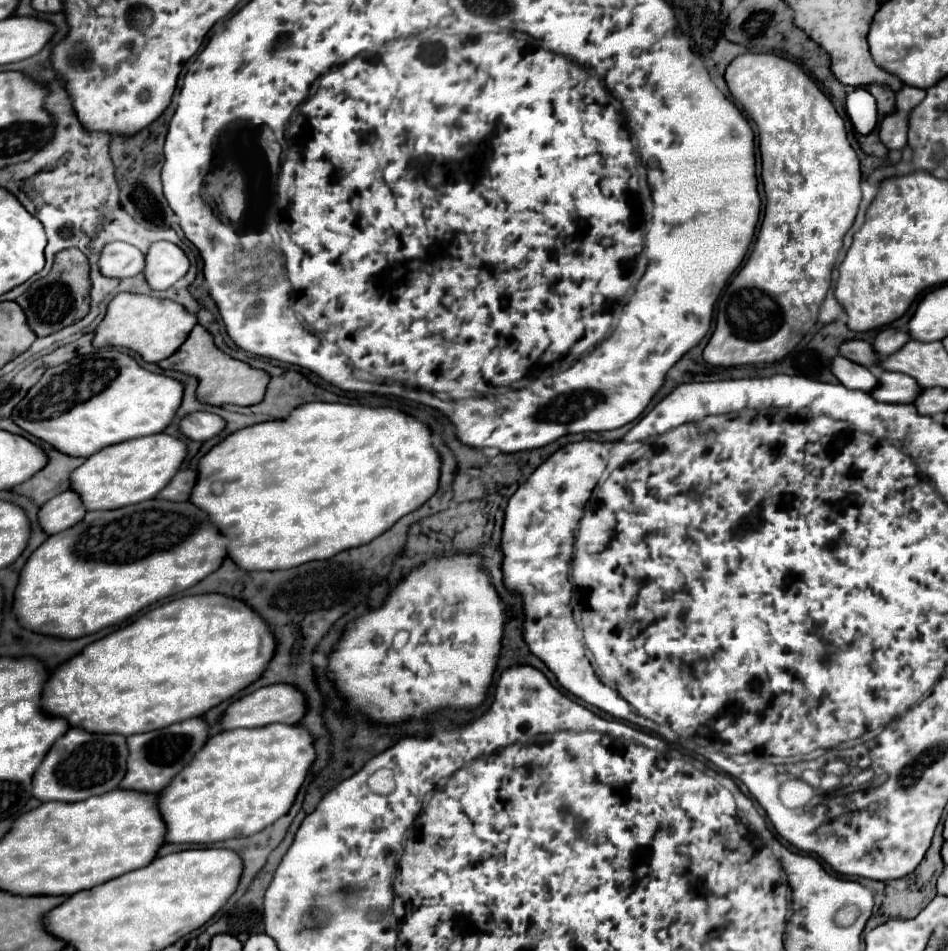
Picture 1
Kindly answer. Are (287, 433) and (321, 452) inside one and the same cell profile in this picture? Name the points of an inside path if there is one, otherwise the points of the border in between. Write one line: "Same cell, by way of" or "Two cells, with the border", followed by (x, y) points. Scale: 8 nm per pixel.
Same cell, by way of (307, 445)

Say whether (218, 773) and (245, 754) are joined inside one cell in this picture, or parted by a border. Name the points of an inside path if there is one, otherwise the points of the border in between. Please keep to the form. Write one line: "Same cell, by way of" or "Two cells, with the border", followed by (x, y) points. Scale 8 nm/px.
Same cell, by way of (223, 769)

